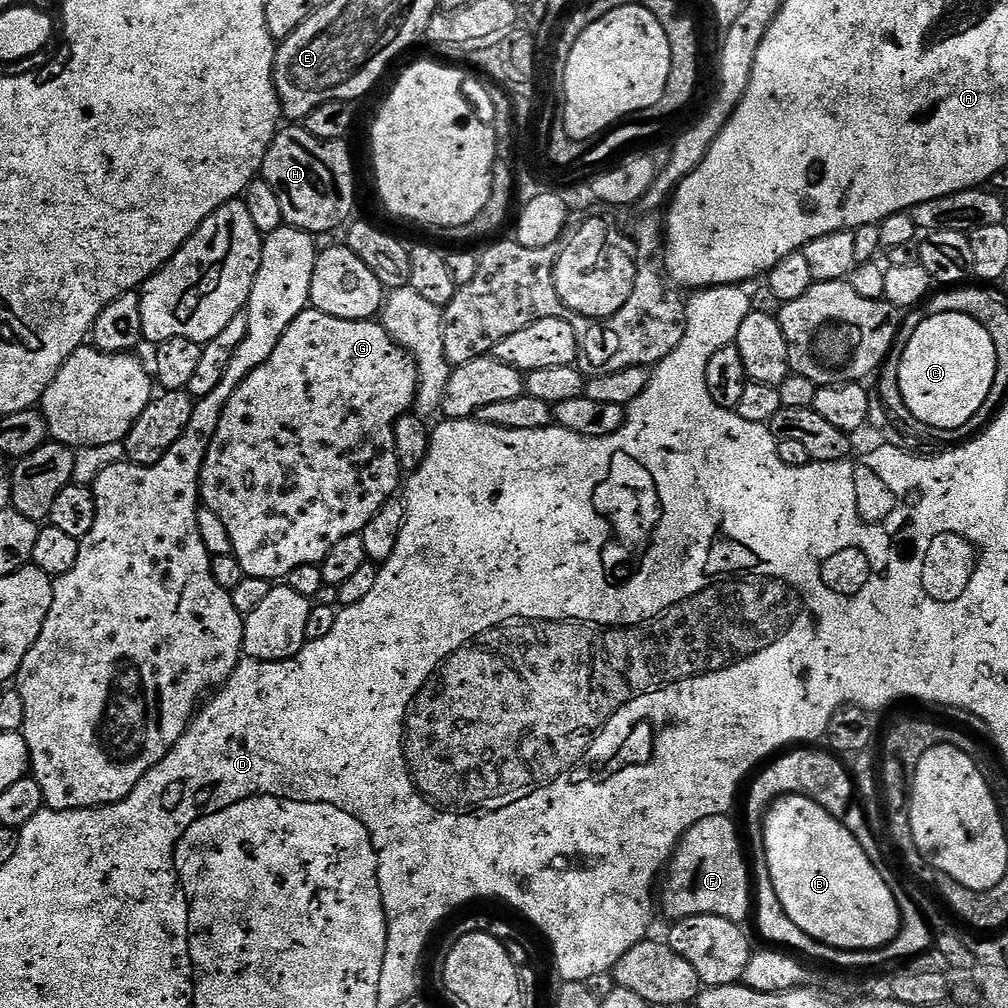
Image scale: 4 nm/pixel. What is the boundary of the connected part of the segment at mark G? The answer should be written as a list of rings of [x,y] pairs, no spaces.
[[[311,306],[305,308],[302,314],[298,314],[294,322],[290,322],[286,334],[282,334],[282,342],[274,346],[274,354],[270,354],[270,358],[266,358],[266,362],[258,366],[258,370],[249,374],[242,382],[242,386],[234,390],[230,402],[226,402],[222,418],[218,422],[218,430],[210,442],[210,450],[202,462],[200,471],[200,499],[203,507],[222,518],[222,526],[226,526],[230,533],[232,555],[238,558],[238,562],[242,562],[245,576],[273,582],[283,581],[290,574],[290,570],[298,570],[298,566],[319,566],[326,558],[326,554],[330,554],[330,549],[337,542],[342,542],[342,538],[359,536],[363,532],[366,522],[370,522],[370,518],[374,518],[380,507],[393,499],[401,487],[402,469],[394,446],[394,426],[398,418],[413,411],[418,390],[419,371],[415,361],[405,348],[392,341],[383,323],[375,319],[334,318]]]

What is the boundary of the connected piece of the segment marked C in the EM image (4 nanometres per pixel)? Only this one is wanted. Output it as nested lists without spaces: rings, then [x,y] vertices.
[[[953,310],[950,312],[932,312],[925,315],[922,323],[916,330],[910,332],[910,342],[902,345],[900,352],[900,369],[898,370],[898,386],[902,390],[902,398],[904,405],[910,410],[910,414],[914,414],[914,418],[919,424],[924,424],[928,428],[935,428],[937,433],[952,432],[955,428],[964,428],[980,411],[985,411],[988,395],[996,381],[996,351],[994,350],[994,338],[990,338],[990,334],[986,330],[986,326],[982,326],[974,318],[970,318],[967,312],[963,310]]]

